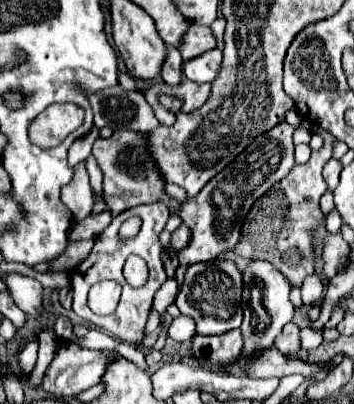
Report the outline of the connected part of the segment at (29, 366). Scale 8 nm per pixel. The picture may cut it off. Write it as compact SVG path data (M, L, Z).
M35 340L29 343L19 354L19 366L24 374L30 374L36 365L39 343Z

